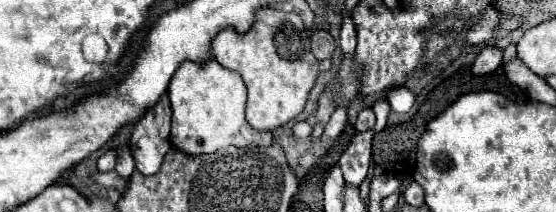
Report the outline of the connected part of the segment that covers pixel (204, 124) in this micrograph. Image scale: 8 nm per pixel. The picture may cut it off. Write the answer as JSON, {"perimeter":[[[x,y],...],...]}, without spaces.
{"perimeter":[[[216,59],[204,63],[184,61],[168,85],[168,97],[172,103],[172,133],[170,139],[176,149],[188,155],[214,153],[222,147],[246,147],[246,145],[270,145],[270,131],[258,131],[248,125],[244,115],[246,85],[238,73],[222,69]]]}

